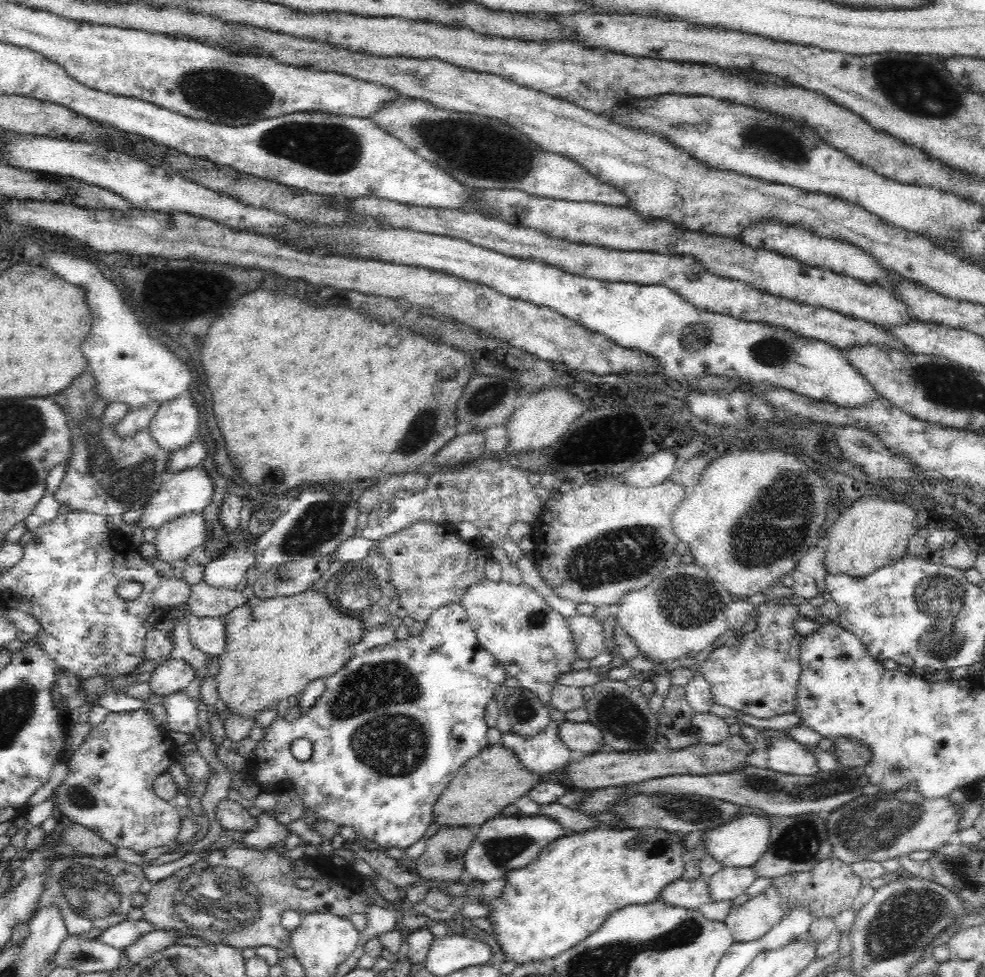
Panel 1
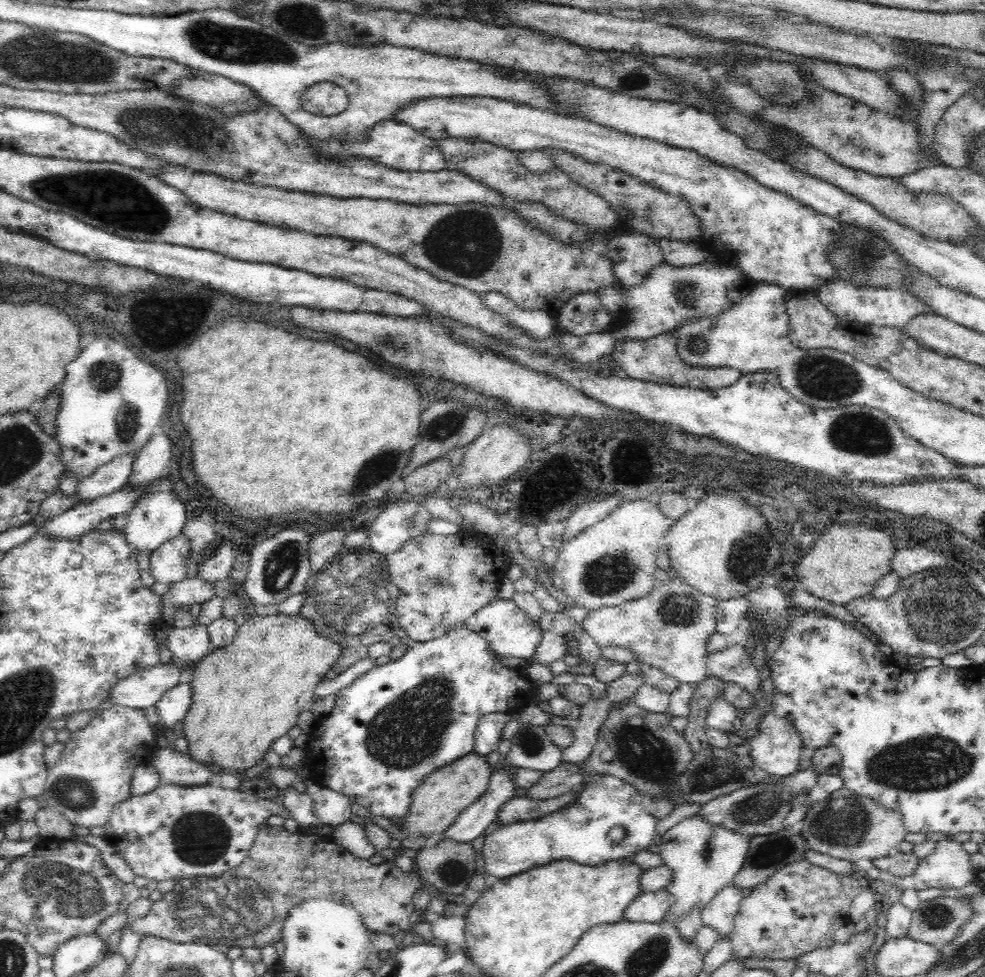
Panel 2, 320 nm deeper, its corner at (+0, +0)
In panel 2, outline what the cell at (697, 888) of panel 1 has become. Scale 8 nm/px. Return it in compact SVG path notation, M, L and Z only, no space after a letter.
M664 889L642 893L624 910L623 921L660 923L672 904L673 897Z

